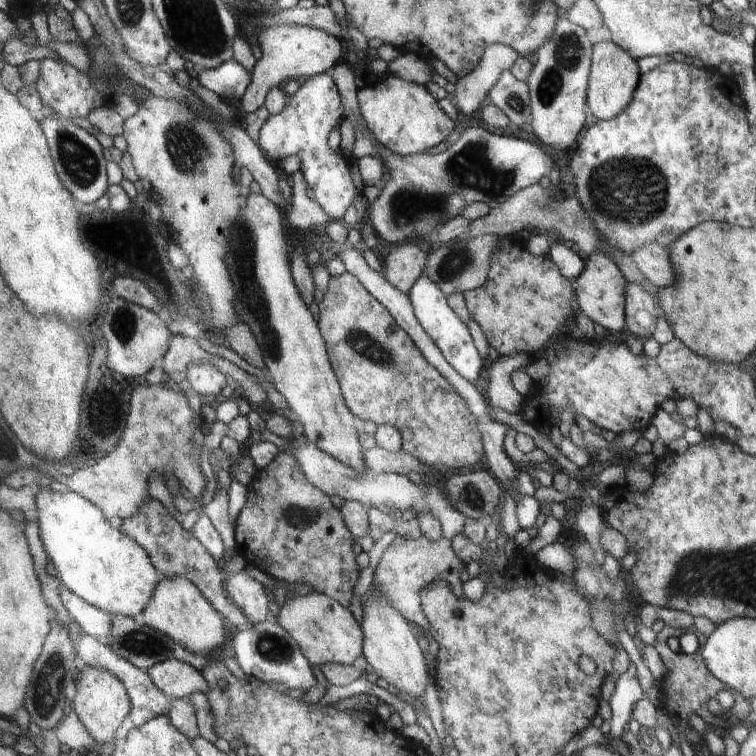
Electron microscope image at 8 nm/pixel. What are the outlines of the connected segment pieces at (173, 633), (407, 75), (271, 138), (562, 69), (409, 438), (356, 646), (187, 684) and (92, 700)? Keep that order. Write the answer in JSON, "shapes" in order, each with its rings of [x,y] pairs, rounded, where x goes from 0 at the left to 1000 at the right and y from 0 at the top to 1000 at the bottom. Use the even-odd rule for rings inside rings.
{"shapes":[[[[212,763],[204,783],[204,791],[190,810],[187,823],[204,833],[239,851],[251,862],[278,869],[272,862],[283,860],[296,849],[296,831],[294,817],[288,815],[286,804],[280,804],[272,791],[265,786],[266,780],[246,763],[221,766]]],[[[533,69],[513,83],[512,95],[521,97],[537,108],[549,108],[554,112],[566,111],[571,107],[575,93],[565,83],[563,78],[548,69]]],[[[419,98],[407,103],[389,126],[378,130],[377,144],[366,152],[357,152],[344,172],[344,196],[360,214],[392,204],[397,209],[398,231],[415,254],[415,265],[429,276],[437,291],[459,290],[460,275],[478,258],[467,230],[470,210],[456,208],[447,196],[442,198],[434,188],[439,161],[455,151],[448,119],[437,98]]],[[[739,24],[734,36],[734,45],[725,60],[710,66],[704,77],[705,91],[696,107],[700,112],[700,124],[704,127],[702,173],[712,183],[713,190],[720,190],[733,198],[751,198],[759,193],[765,177],[775,161],[775,119],[778,98],[783,95],[784,58],[775,49],[775,40],[753,25]]],[[[460,360],[448,365],[438,365],[435,370],[434,384],[429,390],[426,399],[421,403],[423,418],[421,422],[425,437],[431,439],[431,452],[437,452],[437,474],[442,474],[442,489],[447,489],[447,500],[454,516],[455,525],[460,533],[463,542],[467,542],[474,553],[480,557],[492,556],[499,562],[516,562],[525,565],[530,570],[530,578],[534,581],[534,597],[537,601],[546,603],[562,616],[574,616],[586,628],[593,628],[606,619],[616,619],[616,616],[627,616],[635,606],[638,606],[638,574],[632,566],[631,553],[623,546],[622,537],[601,513],[594,503],[562,472],[558,463],[550,458],[542,442],[526,431],[520,417],[515,414],[511,405],[505,402],[489,385],[472,369],[467,362]]],[[[413,782],[410,786],[394,788],[385,784],[369,813],[360,820],[377,829],[394,849],[403,869],[414,880],[425,881],[429,877],[450,877],[466,880],[468,873],[479,865],[479,833],[463,806],[447,799],[434,787]]],[[[224,870],[206,877],[194,886],[204,907],[225,925],[250,922],[254,917],[274,921],[276,907],[266,888],[251,877]]],[[[108,877],[108,889],[103,896],[102,906],[103,918],[98,937],[103,940],[106,950],[132,984],[143,979],[151,981],[156,963],[164,958],[172,942],[167,906],[146,888],[111,877]]]]}

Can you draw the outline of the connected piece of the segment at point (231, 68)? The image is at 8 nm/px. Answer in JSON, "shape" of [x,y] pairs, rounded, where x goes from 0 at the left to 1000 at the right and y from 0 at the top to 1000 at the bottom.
{"shape":[[[310,77],[282,91],[270,91],[262,102],[263,111],[284,122],[295,134],[320,130],[332,104]]]}

